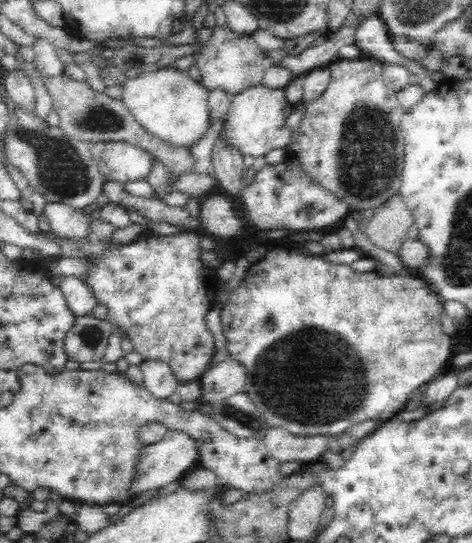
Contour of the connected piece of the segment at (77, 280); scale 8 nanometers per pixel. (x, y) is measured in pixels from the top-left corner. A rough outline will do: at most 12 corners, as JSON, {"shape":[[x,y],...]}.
{"shape":[[64,276],[59,287],[75,317],[98,305],[80,277]]}

